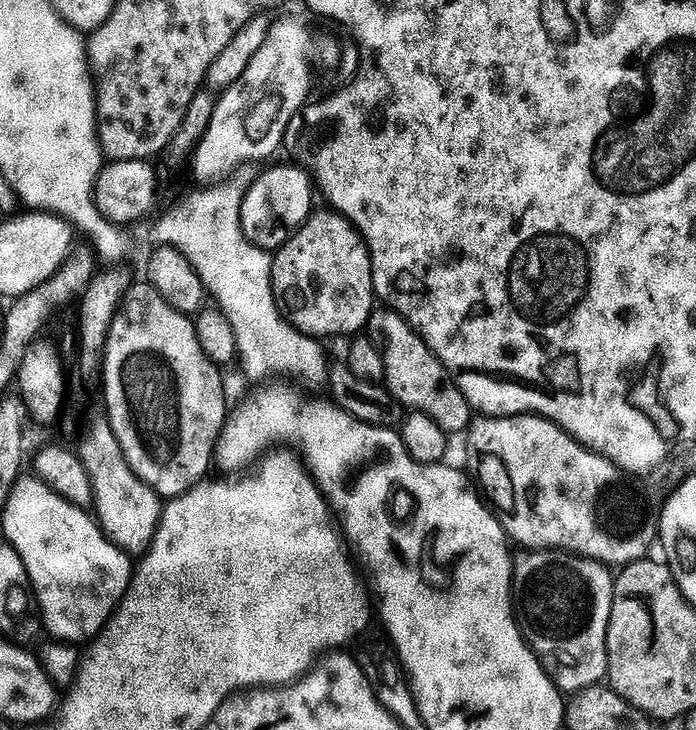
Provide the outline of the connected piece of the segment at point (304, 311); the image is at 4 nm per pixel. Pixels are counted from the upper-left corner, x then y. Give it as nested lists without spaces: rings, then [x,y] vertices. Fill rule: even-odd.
[[[327,211],[309,216],[284,245],[275,249],[272,293],[281,316],[304,335],[348,338],[367,325],[374,311],[372,260],[360,233],[343,216]]]

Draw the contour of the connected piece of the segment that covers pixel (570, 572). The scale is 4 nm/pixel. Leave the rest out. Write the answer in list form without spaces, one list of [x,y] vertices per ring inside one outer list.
[[[524,550],[515,557],[512,565],[512,594],[524,638],[561,693],[575,694],[597,687],[607,677],[606,638],[614,594],[614,576],[605,565],[567,552]]]

